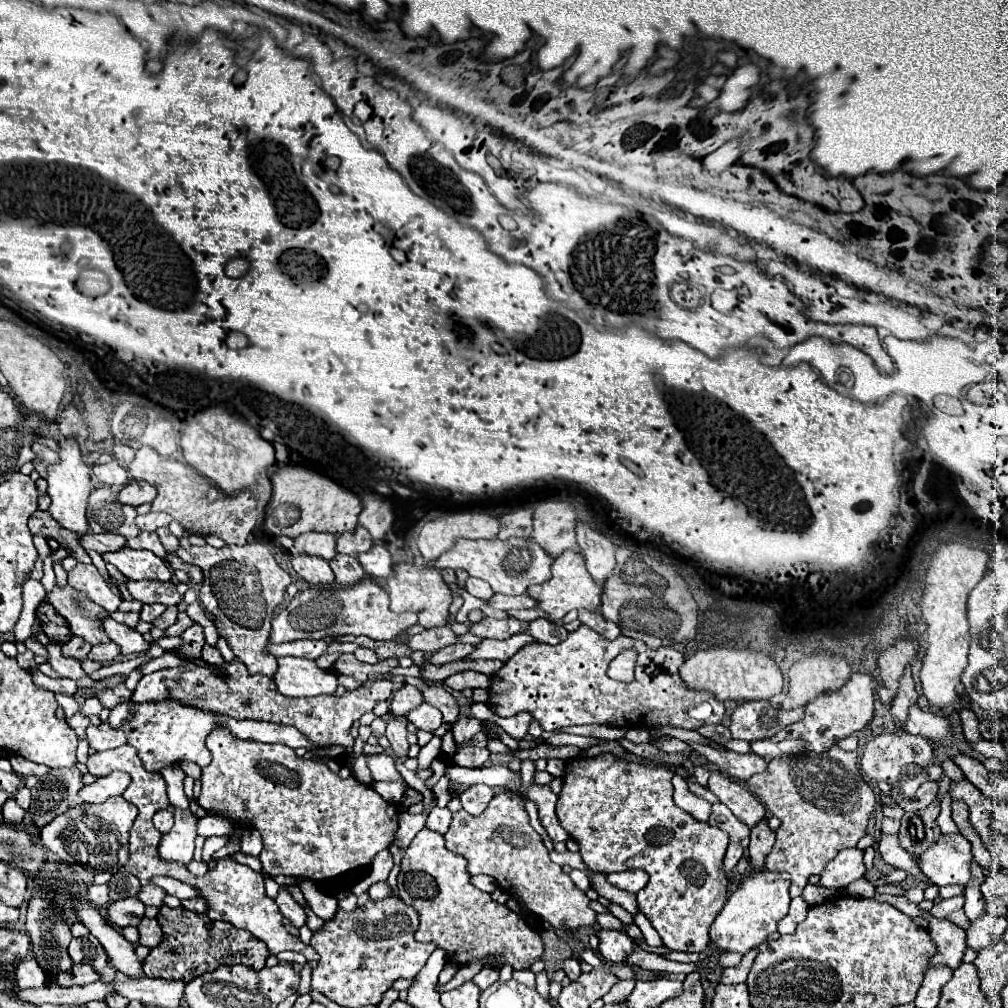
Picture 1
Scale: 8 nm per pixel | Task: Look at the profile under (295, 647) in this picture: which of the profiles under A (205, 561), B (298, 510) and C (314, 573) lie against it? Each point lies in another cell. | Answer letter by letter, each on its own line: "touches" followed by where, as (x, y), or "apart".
A: touches (269, 653)
B: apart
C: apart

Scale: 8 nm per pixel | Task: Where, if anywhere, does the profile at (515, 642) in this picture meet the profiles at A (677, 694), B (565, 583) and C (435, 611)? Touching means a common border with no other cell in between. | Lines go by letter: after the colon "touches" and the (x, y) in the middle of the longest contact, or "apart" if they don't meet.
A: touches (519, 649)
B: apart
C: apart

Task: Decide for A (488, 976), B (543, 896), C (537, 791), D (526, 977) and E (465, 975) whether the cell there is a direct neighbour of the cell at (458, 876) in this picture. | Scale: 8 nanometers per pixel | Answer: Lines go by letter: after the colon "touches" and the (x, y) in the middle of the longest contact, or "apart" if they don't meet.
A: touches (492, 968)
B: touches (457, 854)
C: apart
D: touches (521, 969)
E: touches (471, 961)

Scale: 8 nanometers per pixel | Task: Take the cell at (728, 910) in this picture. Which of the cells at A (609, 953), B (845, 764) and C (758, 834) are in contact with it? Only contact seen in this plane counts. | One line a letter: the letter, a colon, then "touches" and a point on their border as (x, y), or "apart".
A: apart
B: touches (779, 873)
C: touches (758, 870)

